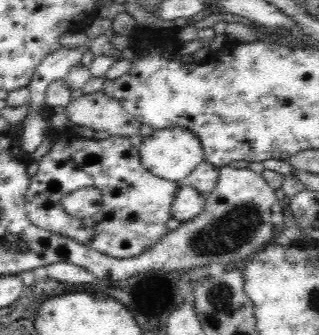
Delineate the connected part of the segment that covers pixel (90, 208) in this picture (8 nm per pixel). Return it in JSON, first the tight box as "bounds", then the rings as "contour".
{"bounds":[60,187,103,218],"contour":[[[83,187],[60,199],[64,212],[72,218],[94,217],[100,213],[103,195],[99,189]]]}

